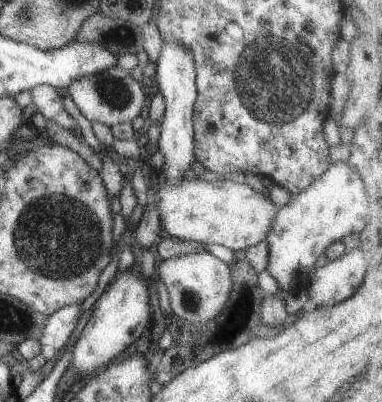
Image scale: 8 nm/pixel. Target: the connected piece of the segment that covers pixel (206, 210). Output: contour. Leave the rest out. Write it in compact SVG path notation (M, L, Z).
M182 178L175 183L161 179L154 197L160 227L175 239L196 241L204 246L221 245L233 252L244 251L266 238L277 213L267 197L244 184L222 179L207 182L197 178L189 182Z

